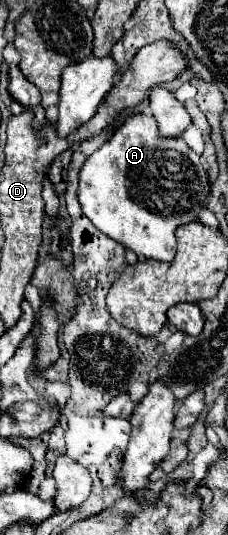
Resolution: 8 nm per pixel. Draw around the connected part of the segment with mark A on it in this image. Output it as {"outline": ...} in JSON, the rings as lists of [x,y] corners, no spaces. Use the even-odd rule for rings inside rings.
{"outline":[[[164,87],[150,91],[152,115],[130,115],[80,169],[78,201],[82,213],[104,235],[132,249],[138,257],[172,261],[176,227],[196,221],[208,197],[208,173],[180,135],[190,127],[186,107]],[[158,121],[158,127],[156,127]],[[162,135],[166,137],[162,137]]]}

